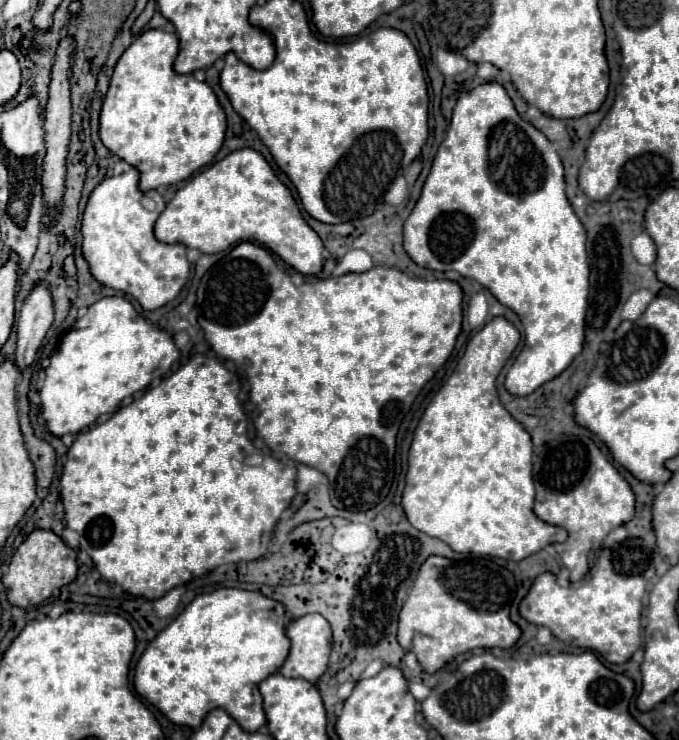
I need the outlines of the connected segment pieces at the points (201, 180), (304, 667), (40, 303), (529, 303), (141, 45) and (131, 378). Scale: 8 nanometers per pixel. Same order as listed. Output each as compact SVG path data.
M242 148L194 174L160 214L154 234L166 244L184 244L204 254L216 254L240 242L256 242L276 252L302 274L318 274L324 266L324 244L306 224L288 186L276 176L266 158Z
M306 614L306 616L290 622L290 626L286 628L286 634L288 634L292 646L290 646L290 654L284 662L284 666L278 672L288 678L304 678L304 680L316 684L328 668L328 658L330 658L330 650L332 650L330 622L322 614Z
M40 282L32 294L26 298L26 304L20 312L18 318L18 330L16 330L16 354L14 354L14 364L18 370L28 368L40 346L42 340L52 326L54 320L54 304L48 292L48 284Z
M486 82L476 86L470 92L464 92L458 98L458 104L454 106L454 114L452 114L452 124L446 132L444 142L440 144L434 162L432 162L432 170L424 182L422 194L412 210L412 214L408 216L408 220L404 222L404 250L408 252L408 256L424 268L430 270L438 270L438 272L446 272L446 270L454 270L466 278L472 278L476 282L480 282L484 288L488 288L496 300L508 308L512 308L524 324L524 348L518 354L518 358L514 360L512 368L506 374L506 390L510 394L516 396L526 396L532 394L536 388L540 388L544 382L556 378L558 374L562 374L572 360L582 352L584 346L584 318L586 318L586 308L588 308L588 290L590 290L590 266L588 266L588 256L586 256L586 230L582 226L582 222L578 220L578 216L574 214L566 192L564 192L566 184L564 184L564 168L560 162L560 156L556 154L552 142L538 130L534 128L530 122L526 122L514 108L510 96L506 94L504 86L498 82Z
M146 30L120 56L110 88L106 92L100 112L100 138L104 146L118 154L128 164L140 170L140 190L154 190L158 186L178 184L190 178L196 170L212 162L220 150L226 134L226 114L218 104L214 90L206 82L198 82L192 74L176 74L172 64L178 56L178 36L164 30Z
M108 296L94 302L80 322L86 324L70 330L62 338L58 352L52 356L50 366L46 368L46 380L40 390L42 416L46 418L46 426L54 436L62 436L66 432L78 434L80 430L94 424L98 416L112 414L124 398L144 390L148 384L152 384L152 380L162 378L172 368L172 364L180 360L180 350L176 348L172 336L146 322L126 298Z

